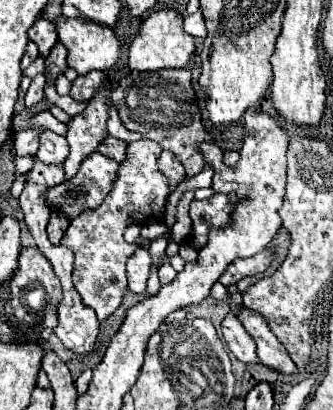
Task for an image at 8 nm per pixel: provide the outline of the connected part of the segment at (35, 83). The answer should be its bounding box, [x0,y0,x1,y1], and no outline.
[26,75,46,107]

